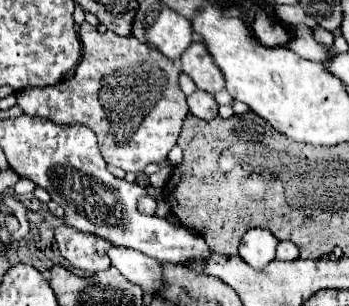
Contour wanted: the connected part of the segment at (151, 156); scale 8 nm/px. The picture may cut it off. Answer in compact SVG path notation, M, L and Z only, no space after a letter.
M83 22L79 28L81 38L81 62L77 64L71 78L61 80L55 86L45 88L25 88L17 92L17 104L29 116L49 118L59 124L73 124L81 122L89 126L99 140L101 156L109 166L123 168L125 172L143 172L143 168L151 162L163 162L169 150L175 146L177 136L181 132L181 124L189 106L185 102L185 94L179 90L177 76L179 68L175 62L165 58L159 50L149 48L147 44L139 42L137 38L123 38L115 32L97 32L91 24Z

